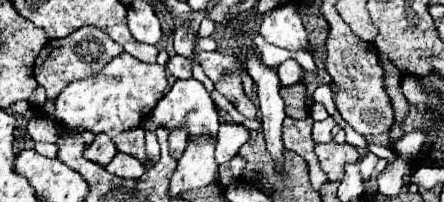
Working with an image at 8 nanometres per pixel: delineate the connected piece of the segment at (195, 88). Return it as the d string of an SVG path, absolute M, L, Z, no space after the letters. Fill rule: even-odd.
M189 78L189 80L175 80L173 88L159 100L159 104L155 106L155 110L147 116L147 120L143 120L143 128L145 130L155 130L157 126L165 124L167 128L175 128L175 126L185 126L191 136L199 136L199 134L211 134L213 138L217 136L217 128L219 128L219 114L217 114L217 106L211 100L209 92L205 90L203 82Z

